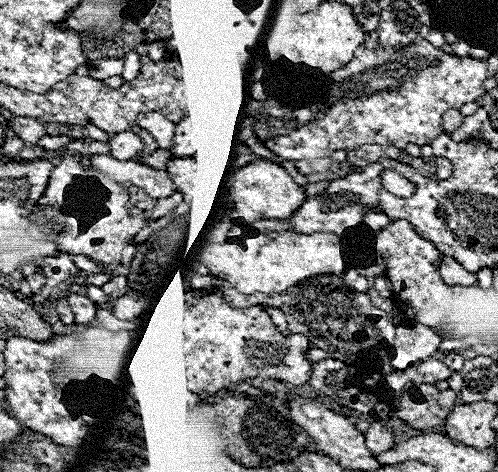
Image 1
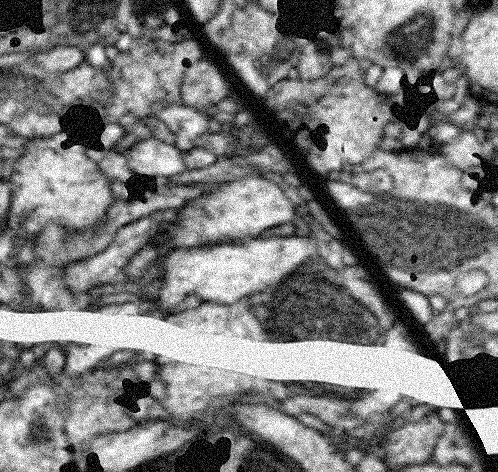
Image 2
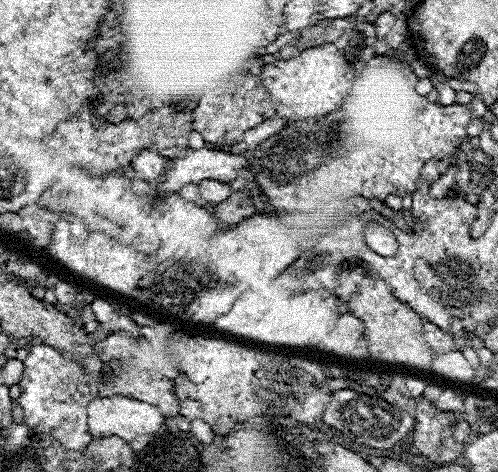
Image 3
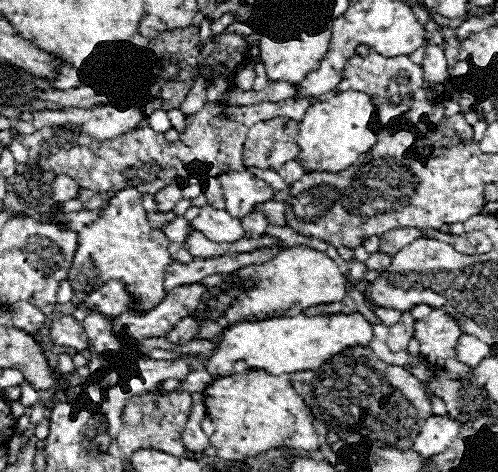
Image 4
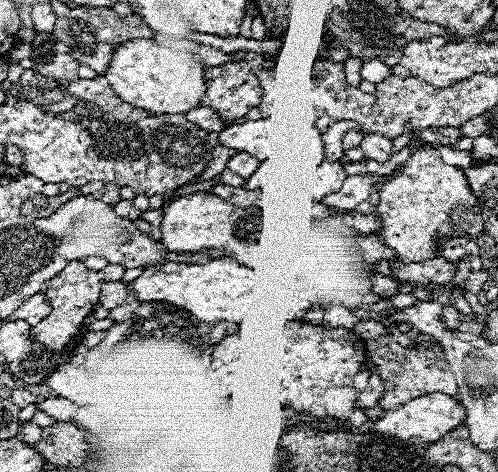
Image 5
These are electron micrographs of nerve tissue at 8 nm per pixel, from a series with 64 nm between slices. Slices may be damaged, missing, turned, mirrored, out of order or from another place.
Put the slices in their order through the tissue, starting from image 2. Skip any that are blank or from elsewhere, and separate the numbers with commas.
2, 4, 5, 1, 3

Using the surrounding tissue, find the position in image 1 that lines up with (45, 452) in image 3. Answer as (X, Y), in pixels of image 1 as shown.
(41, 446)

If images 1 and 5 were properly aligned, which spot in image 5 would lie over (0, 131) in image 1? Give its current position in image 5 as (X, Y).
(495, 129)

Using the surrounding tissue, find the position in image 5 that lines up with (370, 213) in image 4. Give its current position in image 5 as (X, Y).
(131, 165)

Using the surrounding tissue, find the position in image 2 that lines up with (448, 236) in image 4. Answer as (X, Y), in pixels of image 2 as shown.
(350, 178)

